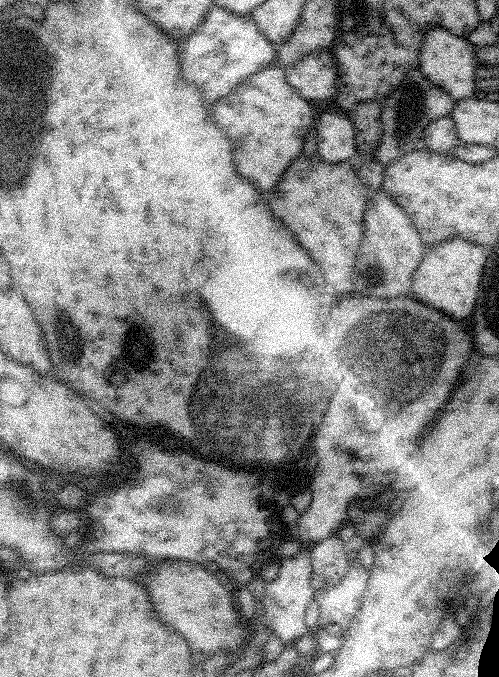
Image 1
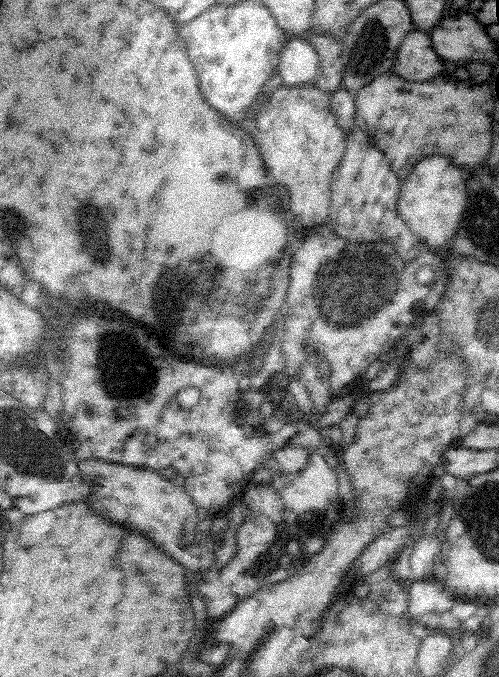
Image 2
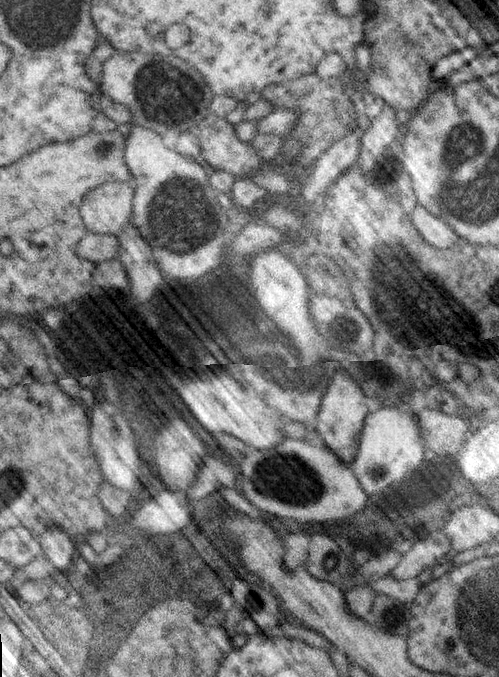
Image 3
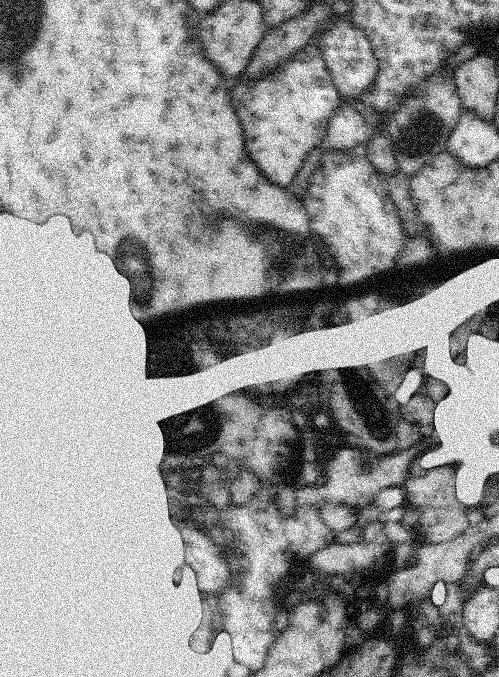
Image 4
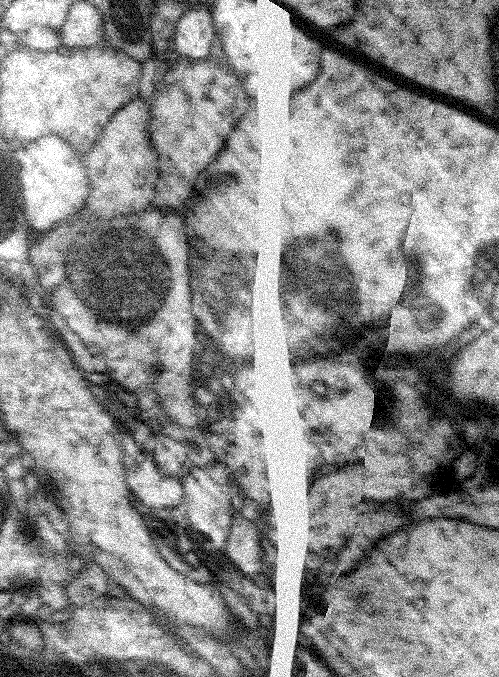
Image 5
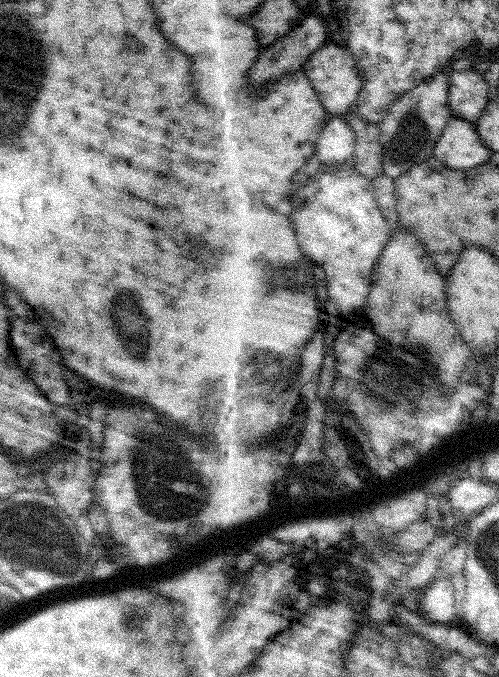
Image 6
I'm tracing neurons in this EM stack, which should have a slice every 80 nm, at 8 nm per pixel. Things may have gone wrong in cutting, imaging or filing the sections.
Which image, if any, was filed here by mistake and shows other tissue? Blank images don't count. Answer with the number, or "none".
3

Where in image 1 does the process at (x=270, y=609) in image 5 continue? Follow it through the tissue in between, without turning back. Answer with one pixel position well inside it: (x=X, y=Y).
(x=285, y=600)

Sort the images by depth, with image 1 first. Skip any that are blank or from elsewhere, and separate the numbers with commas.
1, 5, 2, 6, 4

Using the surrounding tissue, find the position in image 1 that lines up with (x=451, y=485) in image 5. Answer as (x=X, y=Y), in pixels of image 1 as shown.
(x=83, y=539)

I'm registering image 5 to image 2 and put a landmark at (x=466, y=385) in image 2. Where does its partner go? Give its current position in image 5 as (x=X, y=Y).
(x=5, y=378)

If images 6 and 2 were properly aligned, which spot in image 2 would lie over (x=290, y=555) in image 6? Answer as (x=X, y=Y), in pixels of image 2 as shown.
(x=273, y=517)

